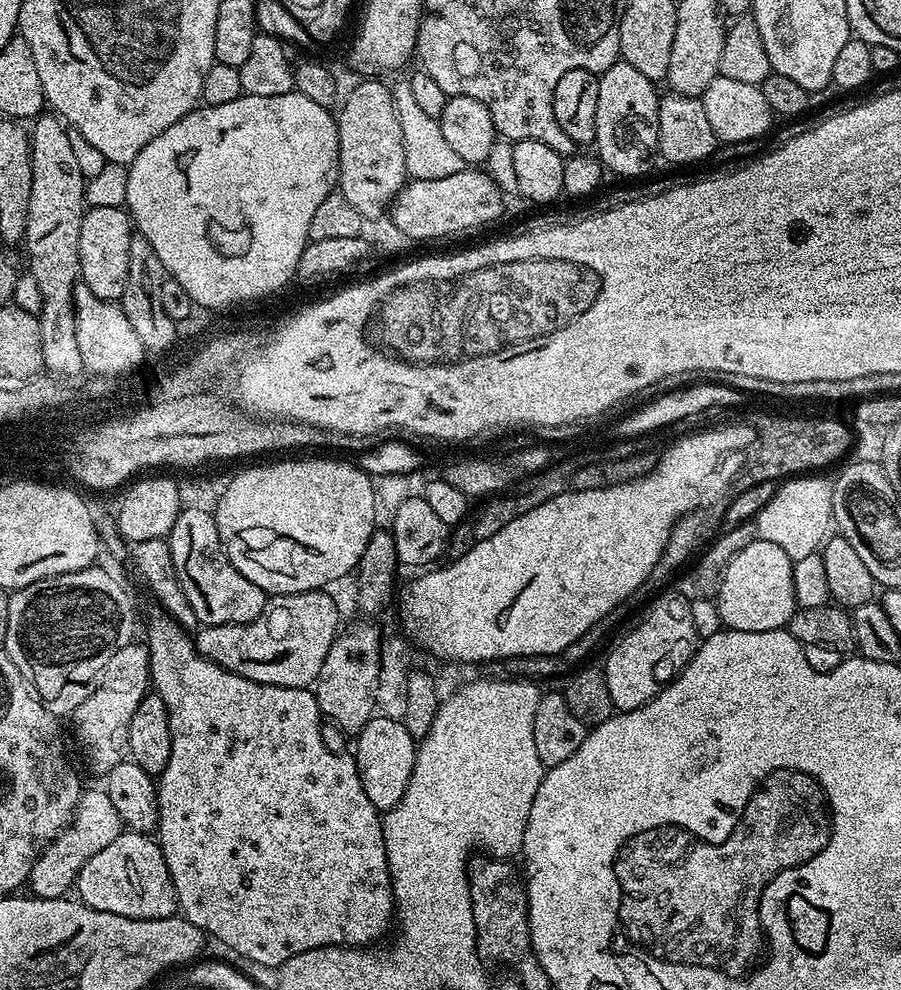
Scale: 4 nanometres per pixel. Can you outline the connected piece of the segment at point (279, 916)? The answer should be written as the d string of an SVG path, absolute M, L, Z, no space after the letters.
M152 606L148 612L146 645L151 687L155 695L166 702L170 718L170 762L159 776L156 789L160 811L158 843L166 858L166 870L170 870L170 878L174 882L179 915L201 928L211 939L213 936L218 943L225 944L230 951L269 970L279 968L281 964L306 950L375 945L375 940L394 924L392 879L388 869L382 816L370 802L370 798L366 798L366 790L362 790L362 778L356 769L355 759L348 754L330 754L330 750L326 750L322 743L322 713L315 691L254 682L218 666L197 650L195 639L159 606Z

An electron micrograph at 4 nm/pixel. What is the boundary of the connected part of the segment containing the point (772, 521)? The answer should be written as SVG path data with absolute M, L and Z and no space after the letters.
M804 474L799 478L788 478L764 504L764 509L754 517L756 535L774 546L782 546L793 562L817 555L834 521L830 511L830 484L820 474Z

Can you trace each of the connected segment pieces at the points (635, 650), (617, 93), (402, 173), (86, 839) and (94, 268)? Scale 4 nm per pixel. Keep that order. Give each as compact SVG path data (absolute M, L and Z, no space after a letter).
M679 594L660 596L645 614L644 621L613 646L608 661L602 664L613 709L629 712L642 707L672 683L688 665L698 647L694 618L690 618L691 609L691 603Z
M618 62L606 71L599 73L597 132L594 141L595 155L609 173L617 172L620 176L644 176L652 168L652 159L658 156L658 110L661 97L656 96L657 85L646 74L634 70L634 66Z
M380 78L361 79L353 92L343 97L336 116L340 167L338 191L365 218L380 216L383 212L385 215L392 200L409 179L402 126L398 126L398 110L394 110L391 87L384 83Z
M96 788L90 789L89 792L88 789L81 791L71 824L50 841L30 870L27 887L32 888L31 895L37 900L59 900L67 897L82 866L86 866L86 862L94 858L98 850L110 846L110 842L114 842L114 838L118 838L123 831L124 823L118 810L114 810L114 805L110 803L107 791L100 789L99 792Z
M98 206L88 208L82 218L82 234L78 238L80 280L98 298L119 302L126 290L126 270L130 270L130 242L134 235L131 216L124 208Z

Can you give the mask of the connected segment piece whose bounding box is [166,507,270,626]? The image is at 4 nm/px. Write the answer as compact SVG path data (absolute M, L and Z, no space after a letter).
M181 507L166 539L174 558L178 582L182 582L182 590L186 594L186 602L190 602L190 610L194 610L201 625L245 624L254 622L254 618L262 614L270 598L269 593L254 586L250 578L242 578L240 571L232 565L224 543L220 541L213 513Z

